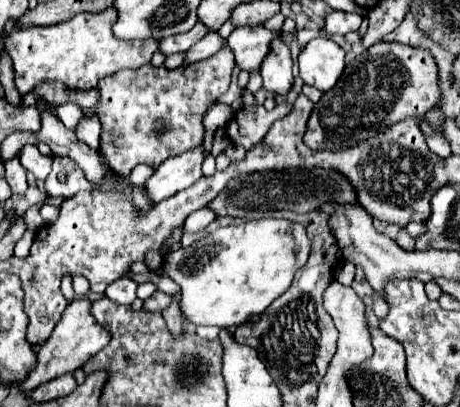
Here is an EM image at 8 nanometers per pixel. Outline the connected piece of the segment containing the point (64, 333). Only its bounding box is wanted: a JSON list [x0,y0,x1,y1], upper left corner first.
[21,299,109,391]

